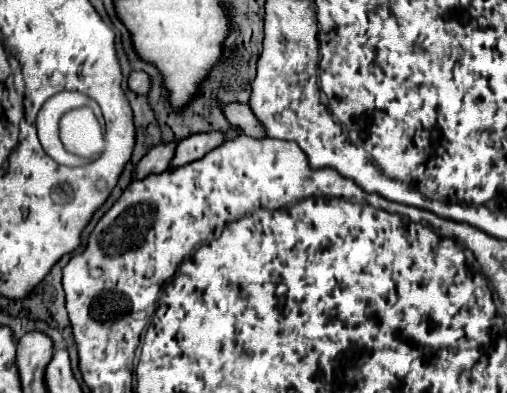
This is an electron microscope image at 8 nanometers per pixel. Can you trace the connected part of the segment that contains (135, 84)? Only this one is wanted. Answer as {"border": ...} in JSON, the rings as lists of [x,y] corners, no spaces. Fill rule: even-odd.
{"border":[[[132,72],[130,78],[128,78],[128,86],[136,94],[148,94],[150,86],[152,86],[152,80],[146,72]]]}

